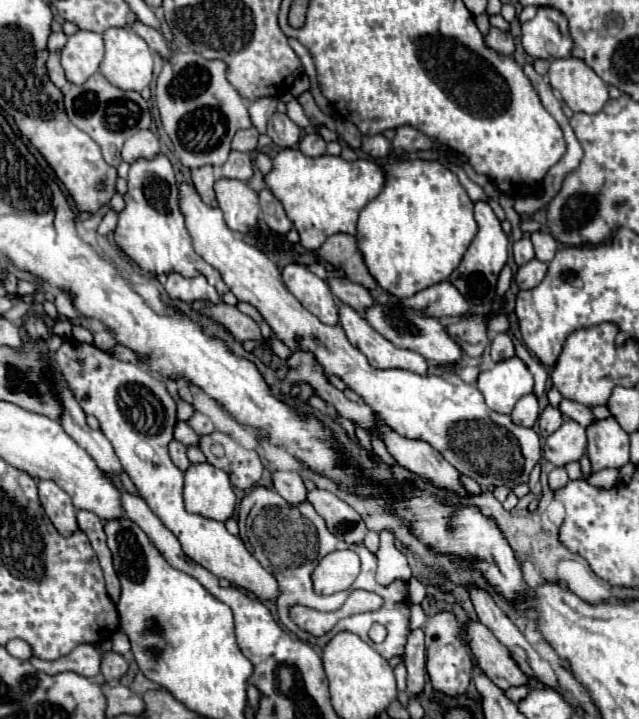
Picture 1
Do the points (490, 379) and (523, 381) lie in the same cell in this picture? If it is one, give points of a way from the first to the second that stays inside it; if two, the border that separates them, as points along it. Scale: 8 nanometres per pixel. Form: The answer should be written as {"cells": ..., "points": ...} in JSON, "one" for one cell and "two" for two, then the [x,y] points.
{"cells":"one","points":[[506,383]]}

